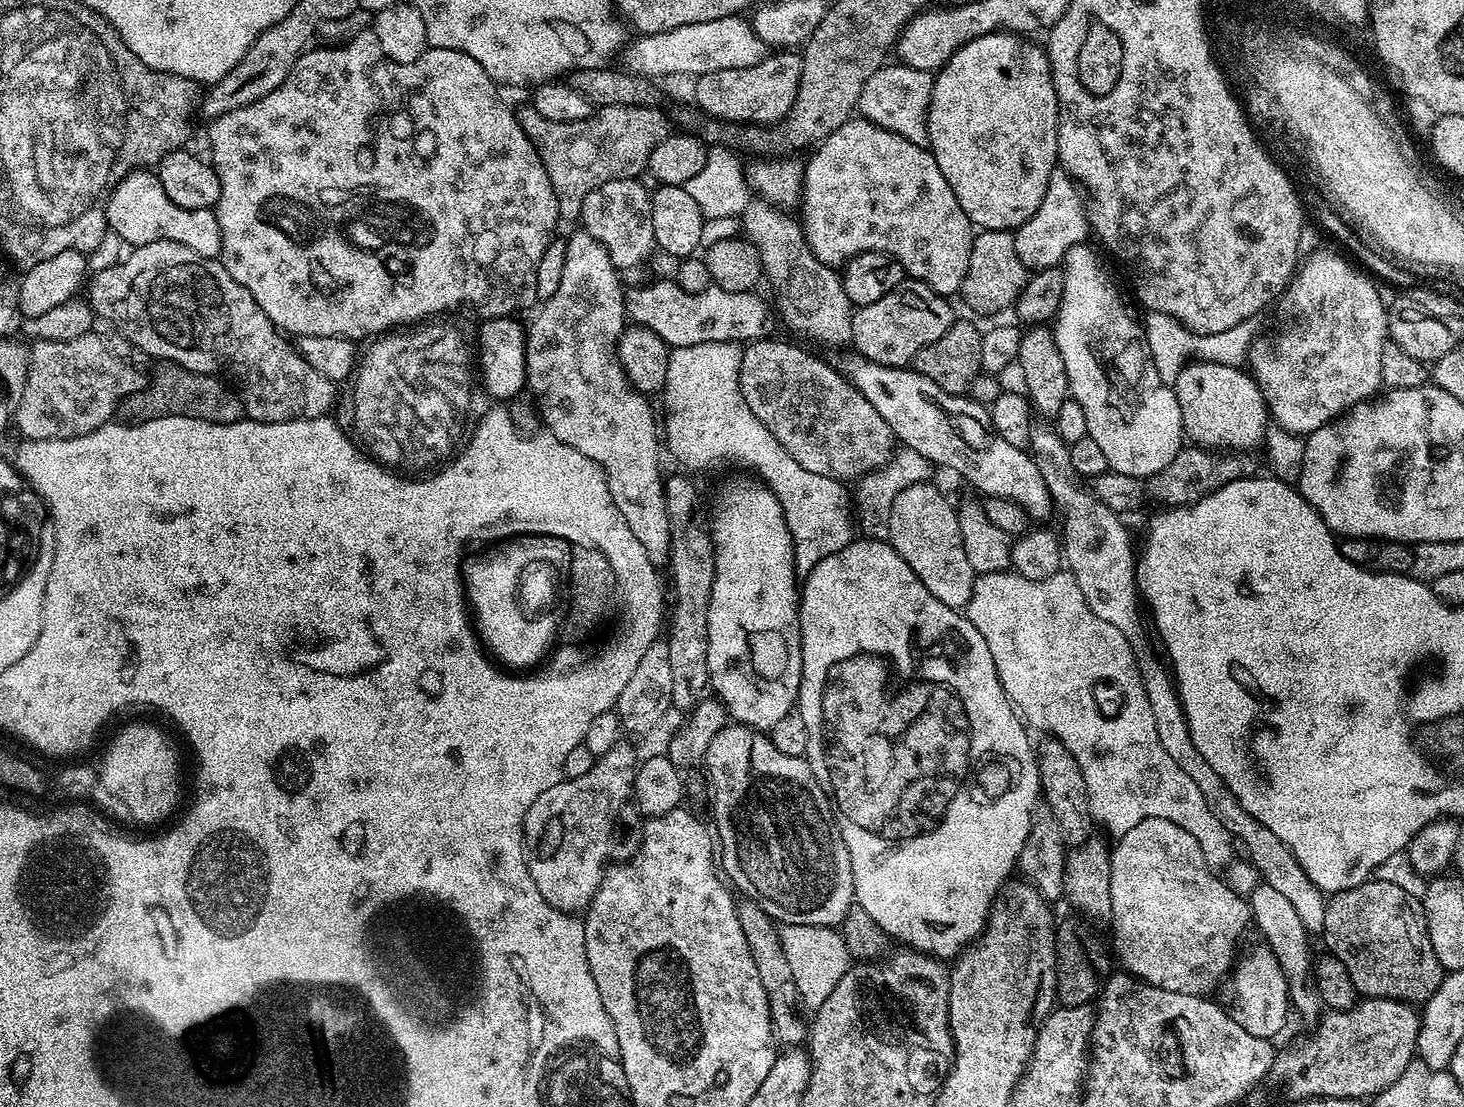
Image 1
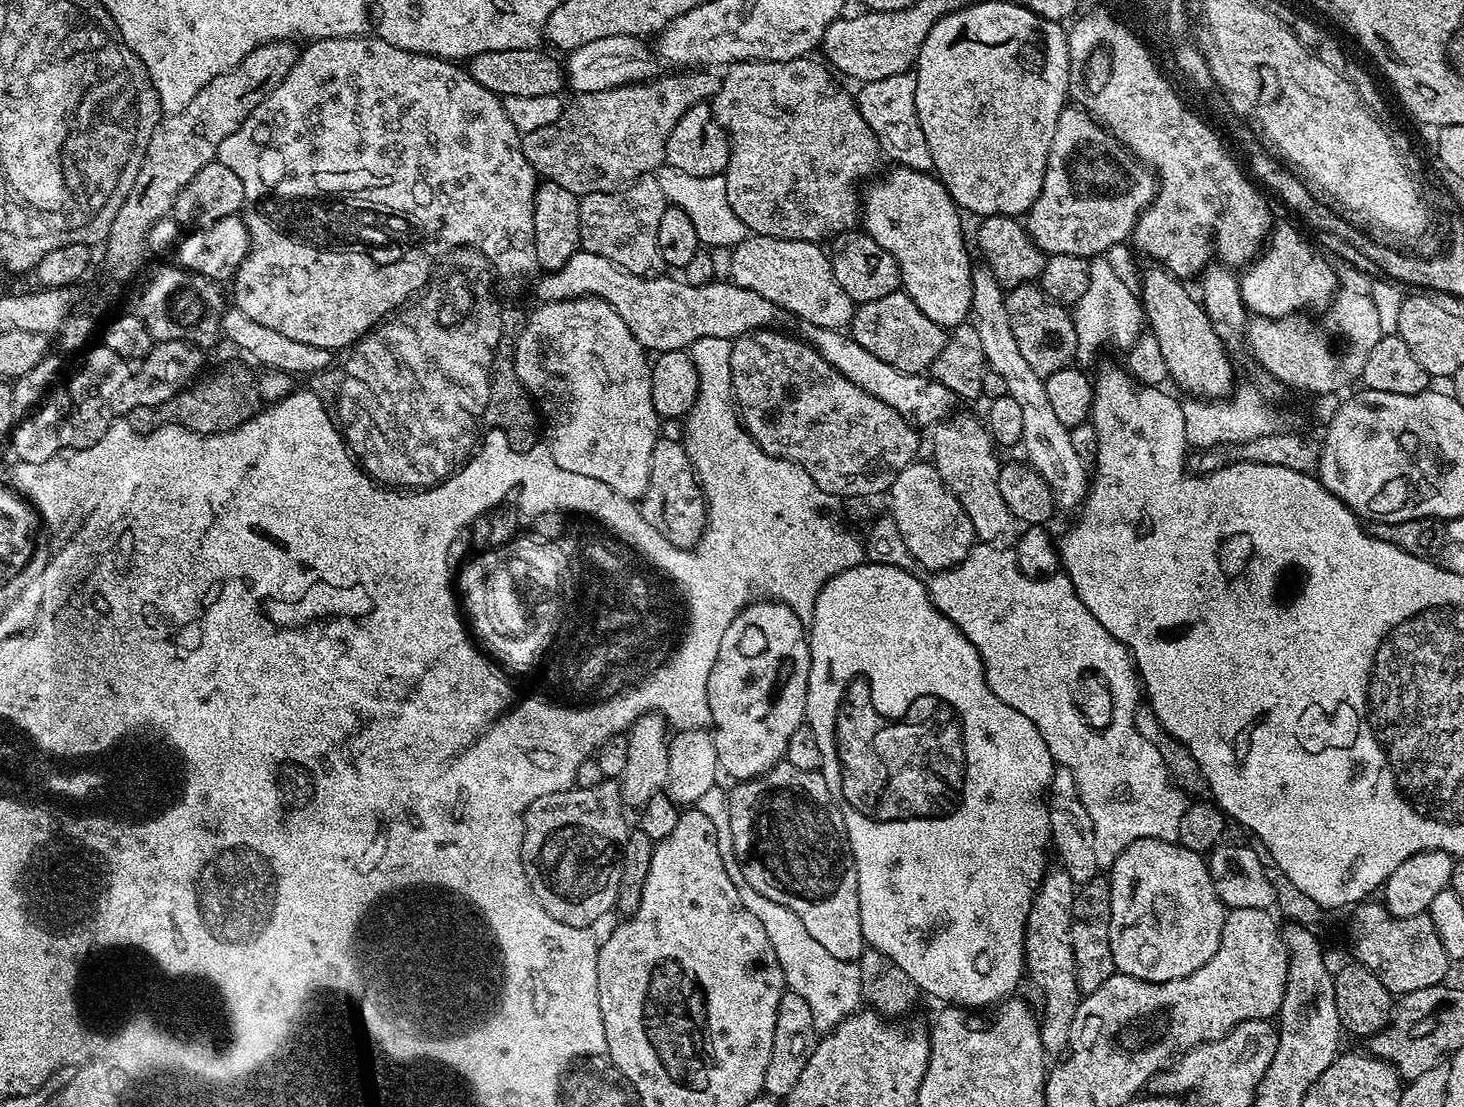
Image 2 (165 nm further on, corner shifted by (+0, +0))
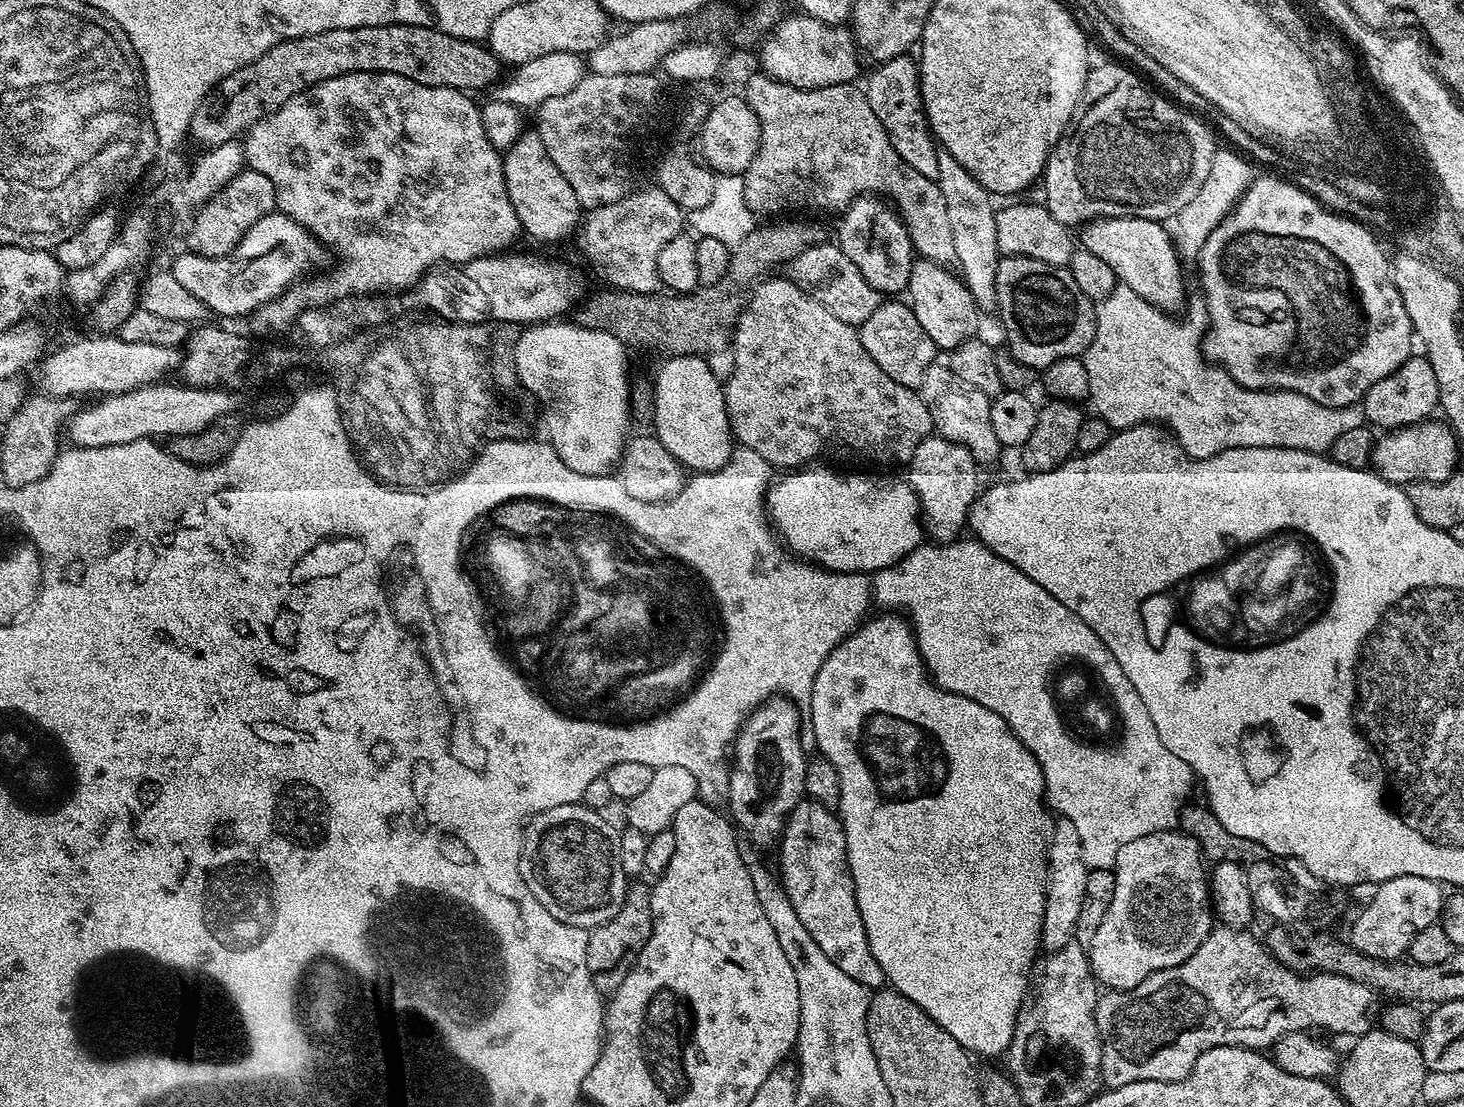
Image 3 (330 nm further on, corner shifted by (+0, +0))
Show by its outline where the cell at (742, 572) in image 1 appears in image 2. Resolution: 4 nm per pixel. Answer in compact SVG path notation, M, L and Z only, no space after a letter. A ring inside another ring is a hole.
M767 598L761 599L759 602L742 609L732 619L730 626L726 626L726 634L722 634L722 646L718 646L718 658L710 670L710 682L708 683L708 701L710 702L710 714L714 725L711 729L712 741L716 747L716 763L723 775L725 772L726 775L733 776L733 781L736 782L753 780L756 776L766 774L775 764L784 760L786 742L790 742L790 734L794 734L794 730L798 730L798 726L805 723L806 720L804 707L806 706L806 694L808 693L811 661L812 655L808 649L805 621L800 620L798 614L794 614L785 604Z

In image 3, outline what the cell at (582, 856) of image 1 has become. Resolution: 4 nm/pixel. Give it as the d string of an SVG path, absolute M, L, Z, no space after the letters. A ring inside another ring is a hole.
M582 802L554 806L554 810L542 810L532 817L524 828L520 869L526 886L530 886L530 894L534 894L558 922L566 922L575 928L591 930L610 922L610 918L622 910L624 895L628 893L630 880L622 870L620 832L604 815L603 811L587 808Z

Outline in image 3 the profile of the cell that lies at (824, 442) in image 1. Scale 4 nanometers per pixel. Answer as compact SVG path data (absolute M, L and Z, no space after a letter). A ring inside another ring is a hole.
M761 279L751 289L730 345L734 370L723 389L735 443L754 450L776 470L800 470L813 462L836 462L832 460L907 465L916 447L934 432L930 410L926 410L919 391L894 382L866 354L859 331L830 314L825 304L806 294L794 281L768 279Z

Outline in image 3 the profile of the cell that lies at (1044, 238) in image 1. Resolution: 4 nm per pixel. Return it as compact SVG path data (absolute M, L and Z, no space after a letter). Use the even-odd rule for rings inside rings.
M1120 62L1112 63L1116 64L1100 64L1097 68L1095 65L1089 71L1084 83L1084 93L1080 96L1079 106L1076 107L1076 113L1072 115L1070 123L1064 127L1060 140L1052 147L1052 152L1048 156L1048 164L1044 167L1042 177L1042 185L1044 184L1043 203L1050 210L1050 214L1054 214L1054 218L1058 218L1058 222L1069 226L1075 226L1075 224L1083 226L1093 220L1109 220L1110 218L1126 218L1127 216L1162 221L1172 214L1177 214L1182 206L1190 202L1202 190L1203 183L1206 182L1207 174L1210 172L1210 164L1218 149L1217 137L1214 135L1213 129L1199 115L1185 110L1181 105L1169 99L1167 95L1153 90L1131 67Z

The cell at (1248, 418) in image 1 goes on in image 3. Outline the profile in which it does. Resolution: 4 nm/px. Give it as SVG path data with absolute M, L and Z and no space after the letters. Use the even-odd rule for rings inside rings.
M1129 216L1093 220L1083 225L1081 232L1084 233L1078 236L1078 240L1082 247L1097 258L1102 258L1102 262L1114 270L1117 281L1130 286L1138 298L1169 314L1179 313L1179 308L1181 311L1185 307L1184 272L1180 269L1182 259L1161 221Z

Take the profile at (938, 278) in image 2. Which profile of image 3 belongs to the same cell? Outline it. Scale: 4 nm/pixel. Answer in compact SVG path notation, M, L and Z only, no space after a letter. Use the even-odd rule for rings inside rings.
M917 259L910 270L906 300L918 322L922 322L922 330L934 338L937 349L951 350L979 333L976 331L982 319L980 307L974 302L970 290L959 275L943 264Z

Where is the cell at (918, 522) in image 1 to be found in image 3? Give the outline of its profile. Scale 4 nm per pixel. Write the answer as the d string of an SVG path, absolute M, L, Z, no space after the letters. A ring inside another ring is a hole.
M933 434L921 442L906 465L908 485L916 492L924 531L933 541L951 542L965 531L972 505L981 491L980 472L975 458L966 446Z

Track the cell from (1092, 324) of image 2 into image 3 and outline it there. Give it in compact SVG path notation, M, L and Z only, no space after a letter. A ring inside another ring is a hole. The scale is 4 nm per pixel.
M1117 283L1114 294L1110 298L1099 301L1096 310L1096 329L1094 330L1094 342L1084 351L1083 361L1086 366L1086 372L1089 375L1089 390L1087 399L1092 400L1095 415L1101 416L1114 430L1122 428L1132 428L1136 424L1154 424L1162 422L1163 427L1174 437L1180 449L1194 460L1208 460L1211 456L1222 454L1226 450L1235 448L1293 448L1303 452L1327 453L1342 434L1350 434L1350 430L1358 430L1365 427L1364 405L1363 403L1351 404L1342 408L1334 406L1322 406L1322 402L1314 402L1314 398L1306 398L1306 394L1294 394L1293 392L1281 392L1279 390L1261 390L1259 388L1243 388L1231 374L1223 368L1209 362L1203 351L1202 341L1204 334L1208 330L1208 307L1204 301L1203 295L1189 295L1186 300L1186 313L1188 320L1180 321L1175 315L1163 312L1160 308L1155 308L1150 302L1138 298L1130 286Z

